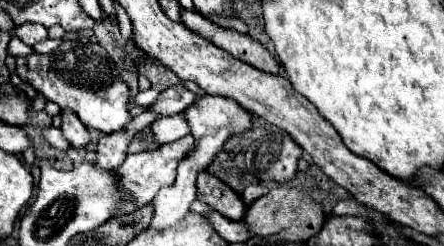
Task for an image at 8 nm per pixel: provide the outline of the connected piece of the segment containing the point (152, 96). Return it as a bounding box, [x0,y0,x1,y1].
[135,89,159,107]

